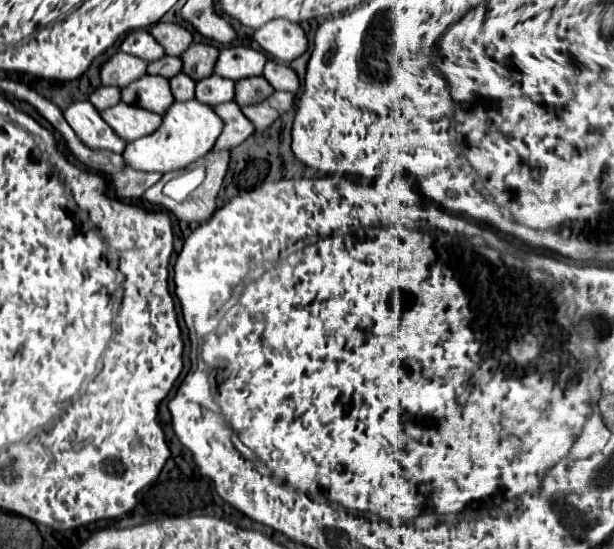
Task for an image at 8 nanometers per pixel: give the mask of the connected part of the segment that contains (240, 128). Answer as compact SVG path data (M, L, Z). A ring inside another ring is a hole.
M228 101L228 103L222 103L220 107L214 107L214 111L222 119L224 127L222 127L222 133L216 141L216 145L212 147L212 151L234 149L236 145L246 141L254 133L252 123L248 123L248 119L244 119L240 107L236 107L234 101Z

